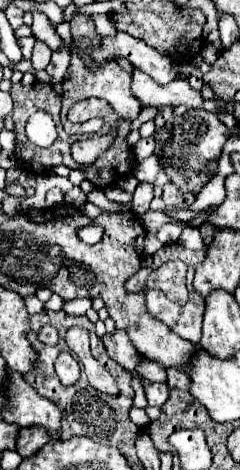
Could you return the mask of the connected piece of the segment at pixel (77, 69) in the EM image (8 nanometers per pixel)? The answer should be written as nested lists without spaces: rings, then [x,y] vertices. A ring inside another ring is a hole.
[[[72,56],[72,62],[70,62],[70,66],[68,66],[68,72],[66,72],[66,76],[64,76],[64,80],[62,80],[62,110],[60,110],[60,120],[62,120],[62,126],[64,126],[64,130],[68,132],[68,134],[82,134],[82,124],[72,124],[72,122],[68,122],[68,118],[66,118],[66,112],[68,112],[68,108],[74,104],[74,102],[80,102],[80,100],[86,100],[86,98],[90,98],[90,96],[96,96],[96,98],[104,98],[104,100],[108,100],[108,104],[116,110],[116,114],[120,114],[122,118],[126,118],[126,120],[134,120],[138,114],[140,114],[140,102],[132,96],[132,92],[130,92],[130,74],[128,72],[124,72],[116,62],[108,62],[108,64],[104,64],[102,68],[98,68],[98,70],[88,70],[86,66],[84,66],[84,60],[80,58],[80,56]]]

